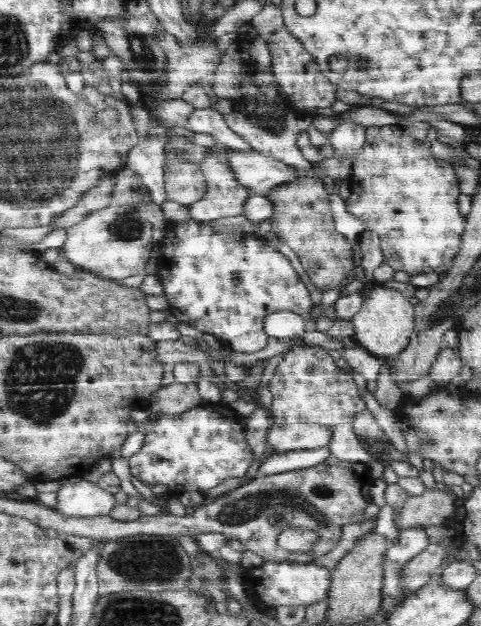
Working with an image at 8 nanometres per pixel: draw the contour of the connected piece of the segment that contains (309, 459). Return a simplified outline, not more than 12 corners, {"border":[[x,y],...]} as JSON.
{"border":[[328,445],[268,453],[257,473],[267,476],[323,463]]}

